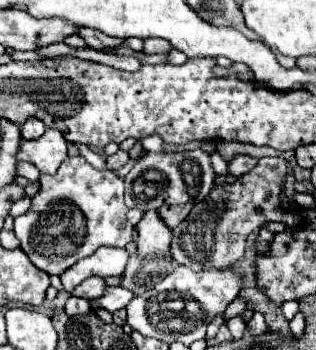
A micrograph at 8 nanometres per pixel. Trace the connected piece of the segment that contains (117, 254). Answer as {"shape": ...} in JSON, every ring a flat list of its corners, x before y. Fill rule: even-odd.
{"shape":[[101,247,97,249,91,257,85,257,77,261,71,269,61,275,65,291,73,291,81,281,87,277,99,275,99,277,109,277,109,275,121,275,125,265,127,265,129,253,127,249,117,249,117,247]]}

